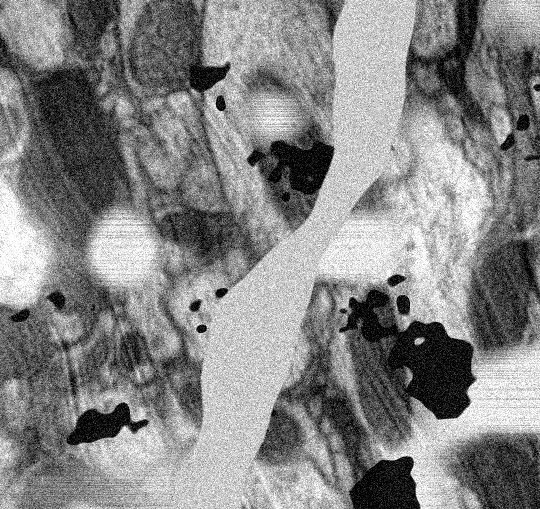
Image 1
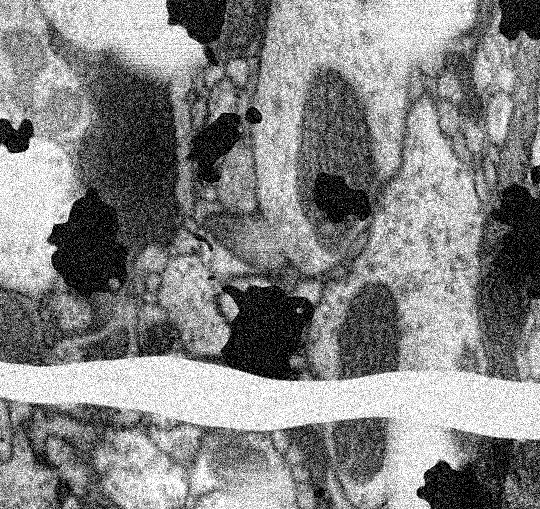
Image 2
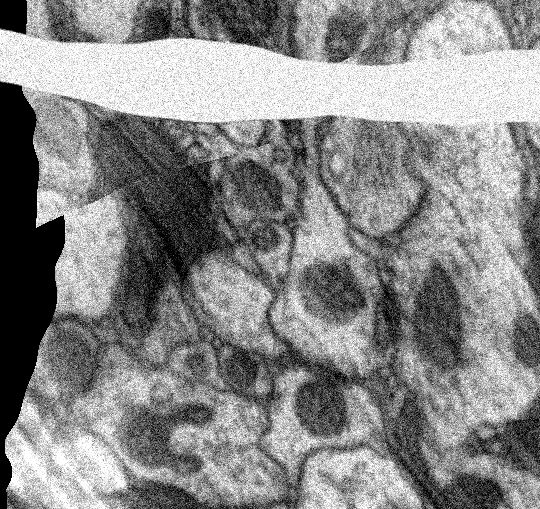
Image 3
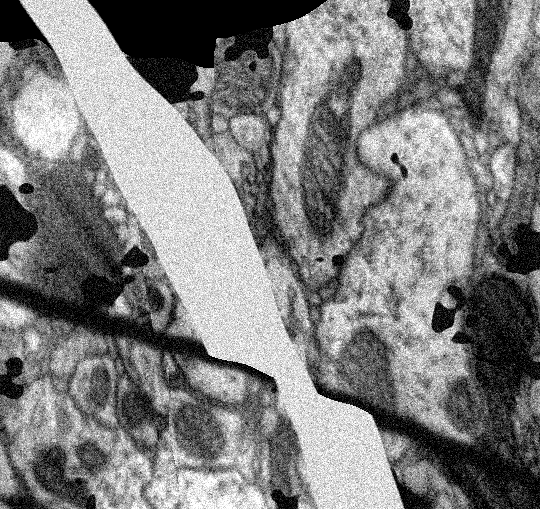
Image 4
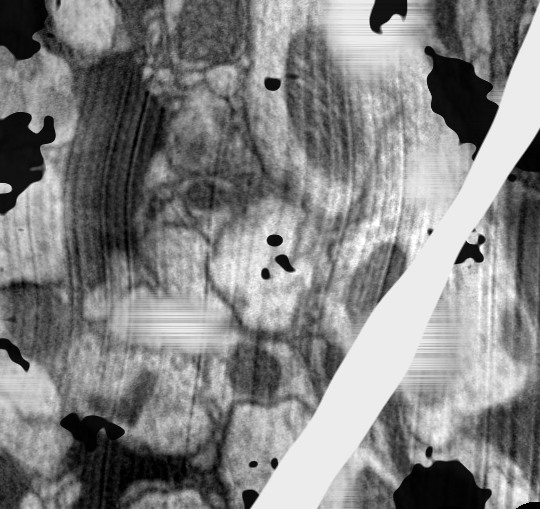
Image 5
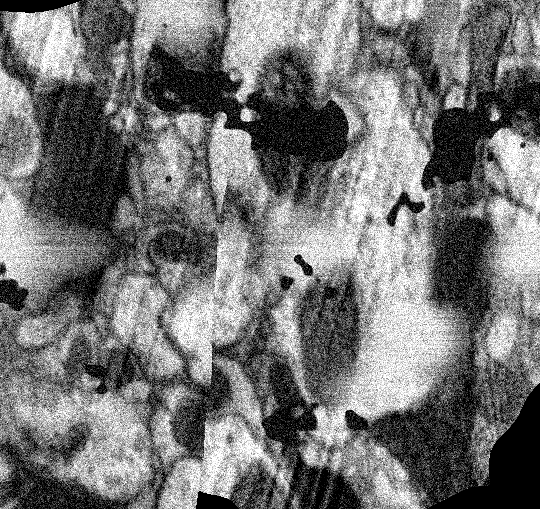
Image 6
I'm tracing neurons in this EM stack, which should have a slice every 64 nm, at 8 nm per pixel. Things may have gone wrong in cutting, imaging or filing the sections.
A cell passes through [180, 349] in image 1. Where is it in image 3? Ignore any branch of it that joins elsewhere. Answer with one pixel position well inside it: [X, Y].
[236, 308]

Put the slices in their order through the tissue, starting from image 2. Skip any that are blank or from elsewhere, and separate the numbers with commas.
2, 1, 6, 5, 4, 3

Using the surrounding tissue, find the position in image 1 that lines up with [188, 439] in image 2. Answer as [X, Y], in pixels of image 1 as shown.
[161, 390]

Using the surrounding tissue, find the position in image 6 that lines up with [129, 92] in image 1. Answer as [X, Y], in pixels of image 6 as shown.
[139, 110]

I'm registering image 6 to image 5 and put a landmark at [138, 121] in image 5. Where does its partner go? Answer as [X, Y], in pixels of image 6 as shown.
[102, 160]

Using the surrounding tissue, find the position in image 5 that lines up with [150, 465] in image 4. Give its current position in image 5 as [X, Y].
[201, 371]

